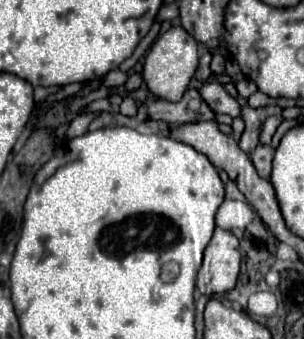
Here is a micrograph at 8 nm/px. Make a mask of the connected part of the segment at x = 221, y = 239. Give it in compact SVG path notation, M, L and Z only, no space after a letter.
M216 228L197 275L200 294L214 296L232 290L240 272L240 258L238 238L228 230Z

